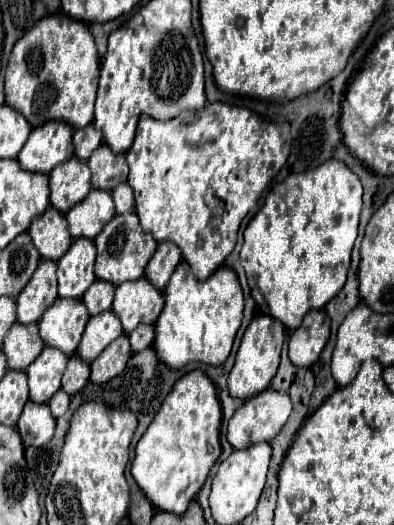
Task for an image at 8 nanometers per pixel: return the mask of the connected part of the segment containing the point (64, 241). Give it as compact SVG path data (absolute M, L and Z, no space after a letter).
M48 208L44 214L34 218L28 228L34 246L46 260L58 260L72 244L72 236L68 232L68 222L64 214L56 208Z

